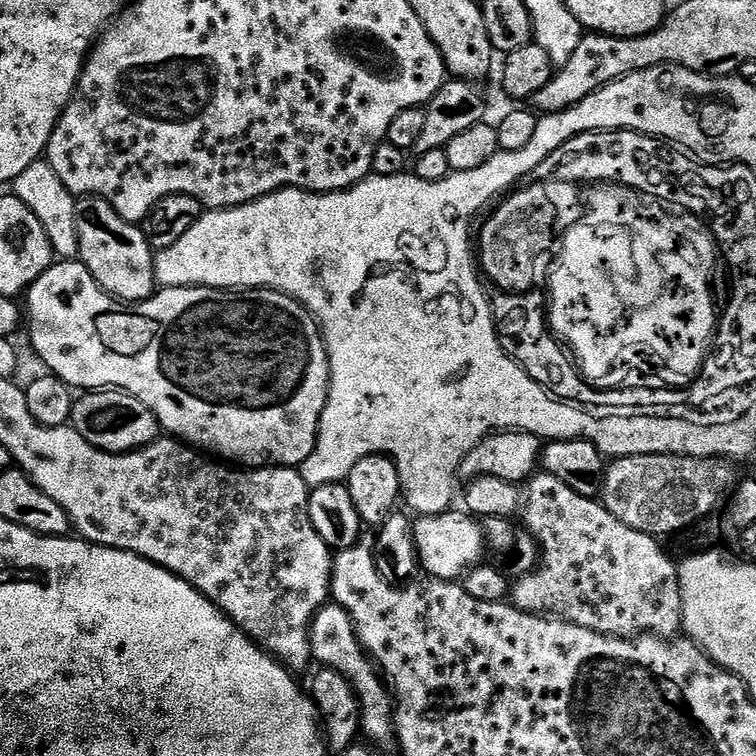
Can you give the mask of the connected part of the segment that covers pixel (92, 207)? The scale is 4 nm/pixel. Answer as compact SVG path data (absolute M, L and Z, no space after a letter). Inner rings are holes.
M94 196L77 199L76 237L80 243L79 261L90 270L103 292L108 292L125 304L149 300L157 291L154 249L144 237L143 227L122 218L105 200Z

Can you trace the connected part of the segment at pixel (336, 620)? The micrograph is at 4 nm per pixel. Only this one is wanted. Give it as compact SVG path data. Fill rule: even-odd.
M329 602L318 610L312 620L310 630L310 646L312 659L317 665L338 670L352 684L360 703L360 726L365 741L373 745L393 743L394 740L394 700L384 683L381 673L372 662L371 656L364 651L358 642L352 619L348 617L345 608L339 608L334 602Z

